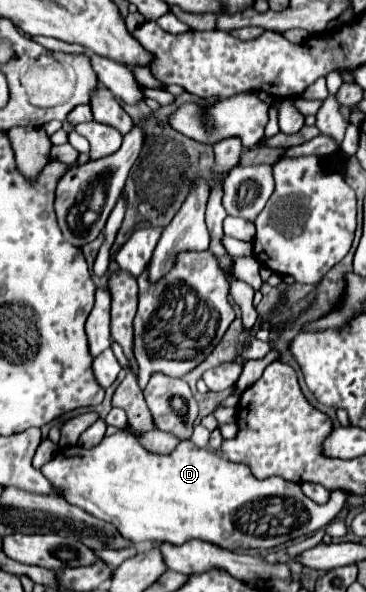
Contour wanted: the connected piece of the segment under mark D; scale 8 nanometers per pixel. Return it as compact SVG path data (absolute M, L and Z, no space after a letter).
M118 431L102 439L100 445L84 449L80 445L60 449L50 463L42 469L42 475L64 493L64 499L76 507L82 507L90 515L112 523L134 545L140 541L150 543L174 543L182 545L188 539L212 541L226 549L272 549L302 535L312 535L324 529L344 507L348 495L334 491L326 505L314 503L306 497L298 483L282 481L282 477L256 479L248 465L234 463L210 449L200 449L192 441L182 441L170 455L148 453L132 433Z

